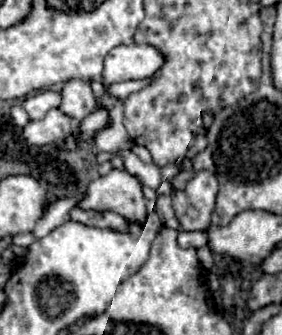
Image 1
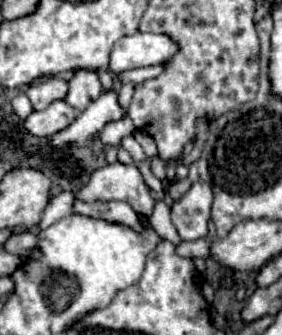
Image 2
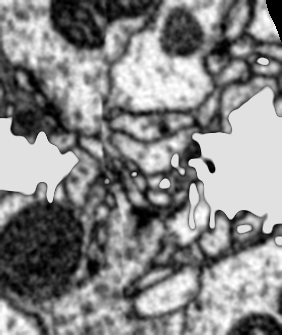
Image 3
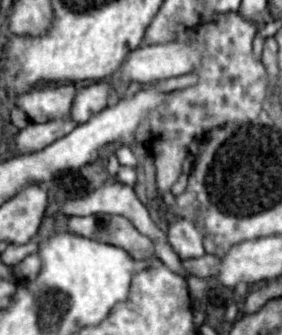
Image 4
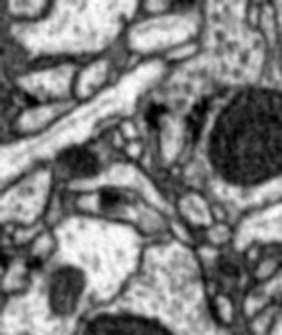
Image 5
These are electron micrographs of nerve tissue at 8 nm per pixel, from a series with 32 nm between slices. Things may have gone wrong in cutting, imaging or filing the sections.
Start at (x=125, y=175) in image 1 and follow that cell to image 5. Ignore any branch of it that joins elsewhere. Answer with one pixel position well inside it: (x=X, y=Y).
(x=122, y=175)

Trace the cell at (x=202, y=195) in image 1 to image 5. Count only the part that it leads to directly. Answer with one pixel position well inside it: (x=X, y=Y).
(x=194, y=207)

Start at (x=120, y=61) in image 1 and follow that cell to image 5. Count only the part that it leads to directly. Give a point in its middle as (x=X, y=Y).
(x=158, y=34)

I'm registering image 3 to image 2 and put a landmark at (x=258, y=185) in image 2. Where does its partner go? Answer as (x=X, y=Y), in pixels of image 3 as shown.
(x=24, y=220)

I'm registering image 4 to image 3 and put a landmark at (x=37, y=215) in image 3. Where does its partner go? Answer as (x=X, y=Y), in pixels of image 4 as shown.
(x=241, y=206)

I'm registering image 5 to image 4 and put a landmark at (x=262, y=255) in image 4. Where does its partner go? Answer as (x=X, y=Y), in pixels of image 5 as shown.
(x=271, y=220)

